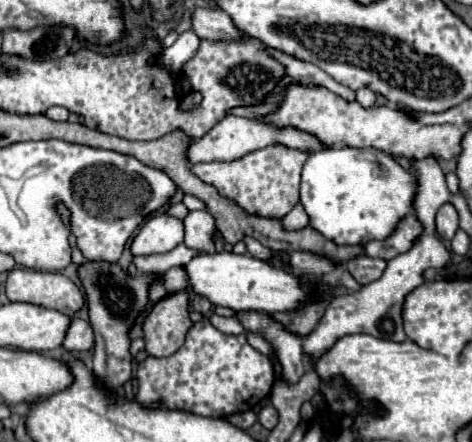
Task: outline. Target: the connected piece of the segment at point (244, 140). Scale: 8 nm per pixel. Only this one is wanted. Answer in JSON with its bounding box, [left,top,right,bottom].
[185,114,321,164]

